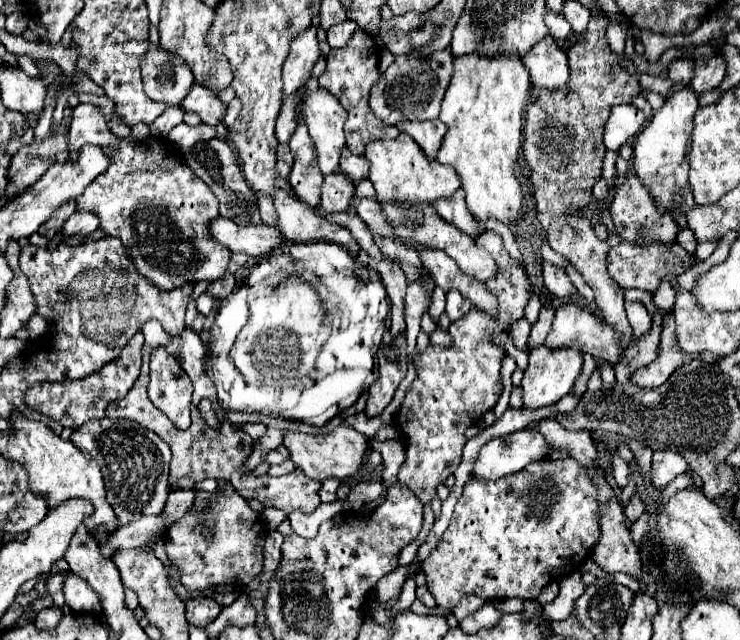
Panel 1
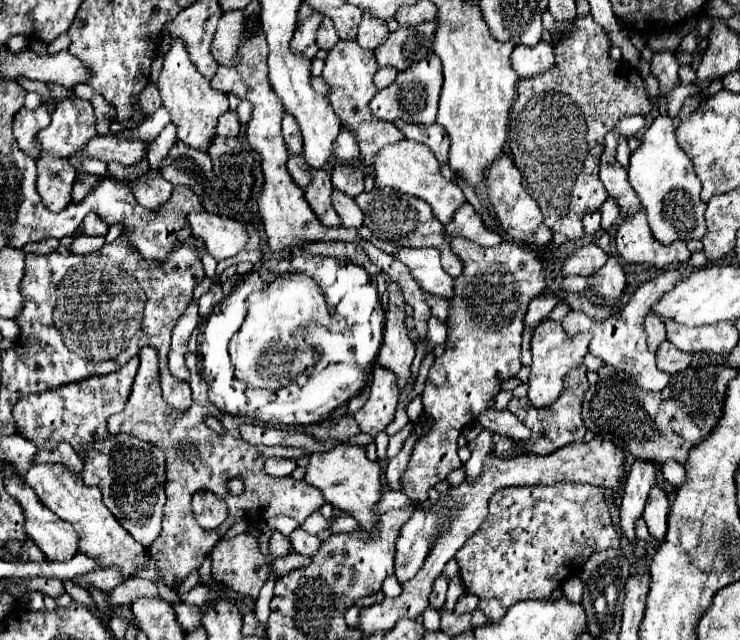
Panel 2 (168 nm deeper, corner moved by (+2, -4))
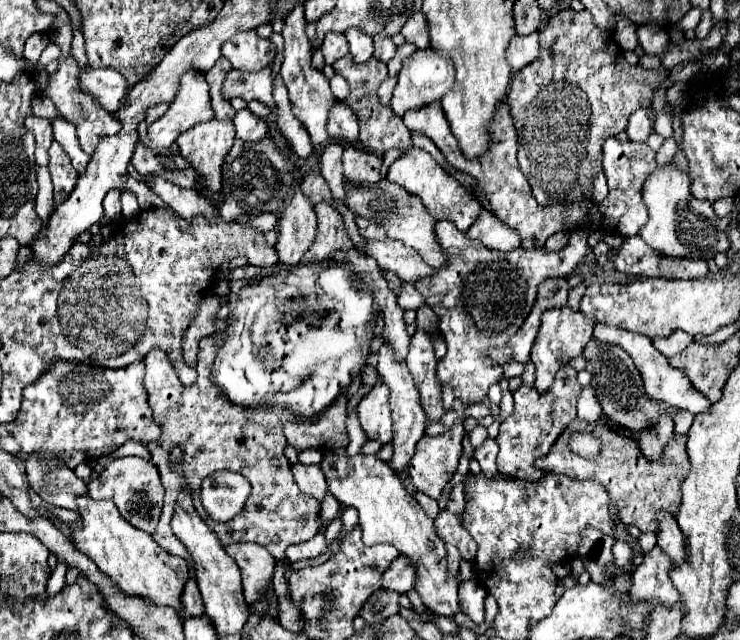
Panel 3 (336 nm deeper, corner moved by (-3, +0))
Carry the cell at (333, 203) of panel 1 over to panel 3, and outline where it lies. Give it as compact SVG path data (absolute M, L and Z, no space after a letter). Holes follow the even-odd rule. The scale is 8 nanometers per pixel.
M346 147L342 163L344 163L344 175L352 185L370 185L380 181L382 177L380 175L382 157L376 153L368 153L356 147Z

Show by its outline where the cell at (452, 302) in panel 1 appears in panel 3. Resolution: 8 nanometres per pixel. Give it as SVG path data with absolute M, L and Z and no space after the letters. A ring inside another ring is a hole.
M402 283L402 293L396 295L396 303L402 309L418 309L424 305L422 297L418 297L418 291L412 287L412 283Z

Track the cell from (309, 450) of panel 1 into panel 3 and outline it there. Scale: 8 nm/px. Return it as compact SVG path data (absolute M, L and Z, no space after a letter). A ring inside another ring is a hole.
M326 455L320 463L326 475L328 491L346 507L354 507L360 513L362 541L372 547L376 543L390 543L404 555L410 565L414 565L418 581L414 589L422 597L426 609L436 615L452 617L458 605L458 577L456 583L450 583L448 565L446 565L446 547L444 541L436 535L434 521L424 513L424 509L412 499L404 489L402 479L378 457L374 455Z

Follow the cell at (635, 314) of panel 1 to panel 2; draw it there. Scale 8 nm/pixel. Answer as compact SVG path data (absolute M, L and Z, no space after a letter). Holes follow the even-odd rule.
M649 313L649 315L645 317L643 327L645 327L645 335L647 335L649 351L655 353L657 347L661 345L661 341L665 341L665 325L663 325L663 321L661 321L657 315Z

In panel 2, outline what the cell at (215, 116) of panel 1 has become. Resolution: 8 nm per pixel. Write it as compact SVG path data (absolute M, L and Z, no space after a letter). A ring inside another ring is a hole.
M227 111L219 117L217 121L217 135L223 135L223 137L231 137L231 135L237 135L239 133L239 121L237 121L237 113L235 111Z

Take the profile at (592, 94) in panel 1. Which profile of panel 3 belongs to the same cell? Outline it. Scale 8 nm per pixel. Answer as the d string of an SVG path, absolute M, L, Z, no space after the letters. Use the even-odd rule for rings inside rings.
M574 9L556 13L538 29L538 35L540 55L536 61L512 75L508 103L516 119L520 169L526 175L537 203L549 206L558 200L564 202L574 201L578 197L590 197L592 177L602 171L602 143L610 135L624 131L628 117L638 107L650 105L656 87L668 77L670 71L664 67L648 71L640 65L630 65L624 59L618 43L592 23L592 17L586 9L582 13L576 13Z

